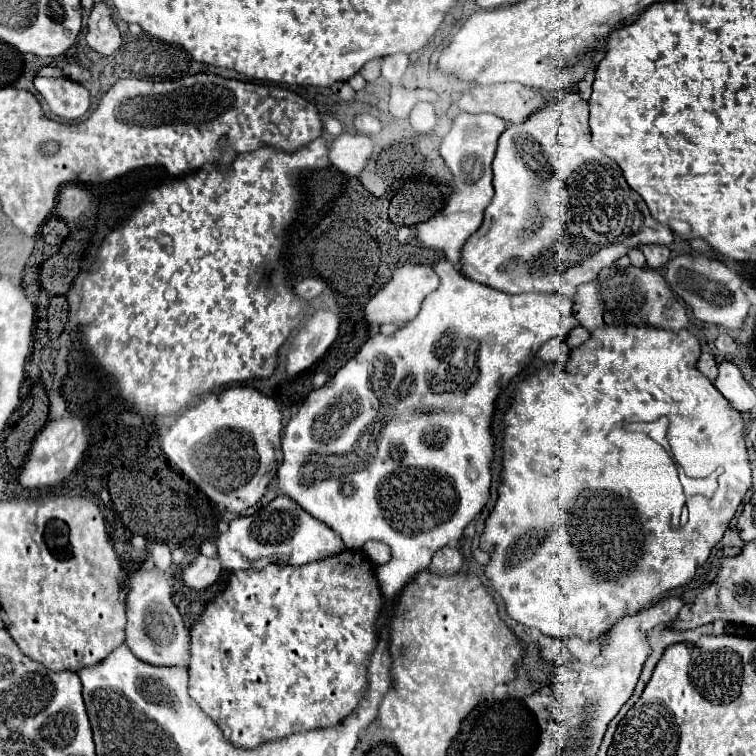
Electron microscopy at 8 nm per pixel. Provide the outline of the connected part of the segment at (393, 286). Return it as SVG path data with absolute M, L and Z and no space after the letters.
M403 265L393 273L389 283L375 297L371 297L371 301L365 305L365 317L373 325L407 323L407 321L415 319L423 299L429 293L433 293L437 287L439 287L439 277L431 267L427 267L427 265Z

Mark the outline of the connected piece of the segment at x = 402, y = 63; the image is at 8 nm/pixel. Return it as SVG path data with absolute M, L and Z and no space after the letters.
M397 53L397 55L389 55L385 57L383 61L383 67L381 67L381 75L391 83L391 85L399 85L401 83L401 77L405 75L409 67L409 57L403 55L403 53Z

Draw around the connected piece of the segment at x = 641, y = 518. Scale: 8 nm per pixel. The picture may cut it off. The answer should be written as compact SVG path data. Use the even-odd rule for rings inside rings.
M607 325L607 327L595 329L583 345L571 349L569 361L563 371L555 373L557 366L550 363L537 369L535 373L519 379L513 385L511 403L503 415L503 471L501 471L501 485L497 489L499 497L497 497L497 503L495 503L491 515L485 521L485 531L481 535L481 545L479 545L491 557L485 567L485 577L491 581L493 589L505 601L509 617L513 617L515 621L519 621L525 627L537 627L541 633L557 637L557 639L569 639L569 637L579 637L583 641L599 639L625 615L633 615L633 613L657 603L667 591L689 583L693 579L697 567L709 557L711 549L722 539L741 499L745 497L747 489L751 487L751 466L744 440L743 417L739 411L731 411L727 399L723 399L723 395L719 395L719 391L715 391L713 381L709 381L705 375L701 375L701 371L695 367L699 355L701 355L701 343L689 329L681 329L679 333L675 333L675 331L667 331L667 329L659 329L659 327L651 327L651 325ZM661 416L669 419L667 439L669 439L671 451L675 455L675 461L685 469L685 473L689 477L707 477L709 473L715 471L715 467L724 468L713 497L693 495L687 499L689 519L685 525L681 525L681 509L685 505L685 495L683 495L679 479L675 479L677 465L673 463L671 455L653 439L643 437L639 433L629 433L623 429L627 422L644 422L644 419Z

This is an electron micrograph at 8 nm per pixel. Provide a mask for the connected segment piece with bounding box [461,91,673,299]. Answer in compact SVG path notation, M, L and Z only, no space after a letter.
M567 91L557 99L547 99L529 119L503 131L493 159L495 197L485 209L483 225L463 247L463 275L505 293L561 293L573 299L577 285L597 279L601 269L611 267L633 247L673 243L671 229L651 217L645 201L627 185L619 165L591 145L587 119L587 101L579 91Z

